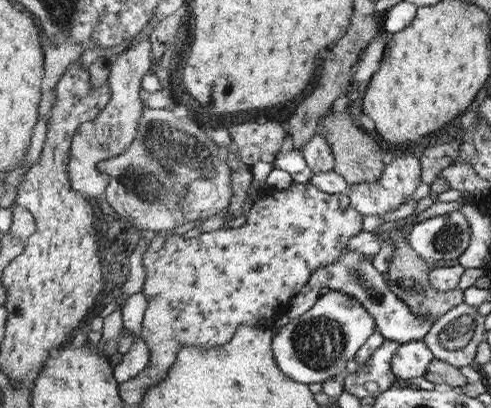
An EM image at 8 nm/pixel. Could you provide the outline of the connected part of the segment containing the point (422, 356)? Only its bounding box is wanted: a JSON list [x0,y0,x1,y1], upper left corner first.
[391,340,434,380]

